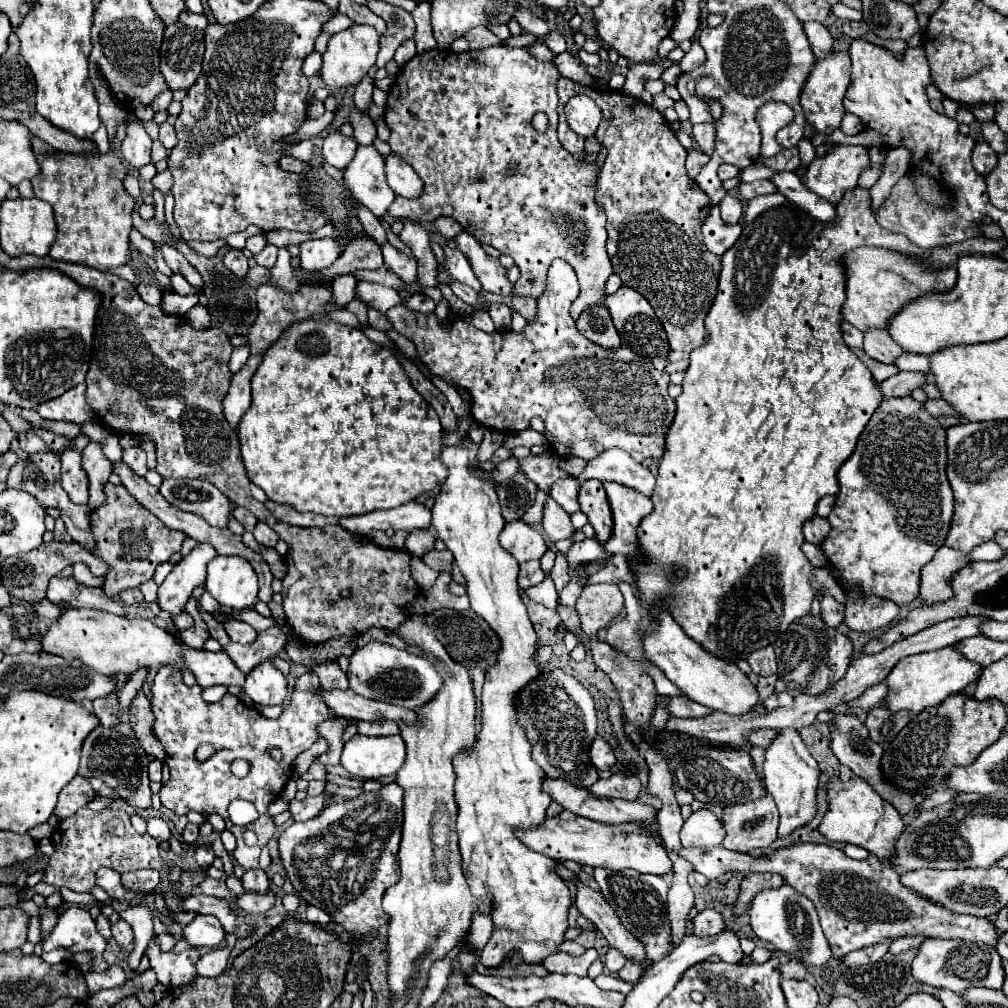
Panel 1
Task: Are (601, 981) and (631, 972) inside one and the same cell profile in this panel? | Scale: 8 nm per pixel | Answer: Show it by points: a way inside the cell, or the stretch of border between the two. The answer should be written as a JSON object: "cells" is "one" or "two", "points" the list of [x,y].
{"cells":"two","points":[[616,975],[618,976],[618,978],[624,980],[625,982],[634,983]]}

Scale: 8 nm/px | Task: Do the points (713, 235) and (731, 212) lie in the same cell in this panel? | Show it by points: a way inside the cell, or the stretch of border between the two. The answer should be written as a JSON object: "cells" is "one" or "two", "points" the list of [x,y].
{"cells":"two","points":[[720,204],[721,218],[724,220],[724,223],[727,223],[728,225],[737,225],[742,223]]}

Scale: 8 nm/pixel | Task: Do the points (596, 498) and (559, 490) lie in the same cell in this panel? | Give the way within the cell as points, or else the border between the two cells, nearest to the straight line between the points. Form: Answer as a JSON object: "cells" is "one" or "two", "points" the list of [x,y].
{"cells":"two","points":[[579,482],[579,510]]}

